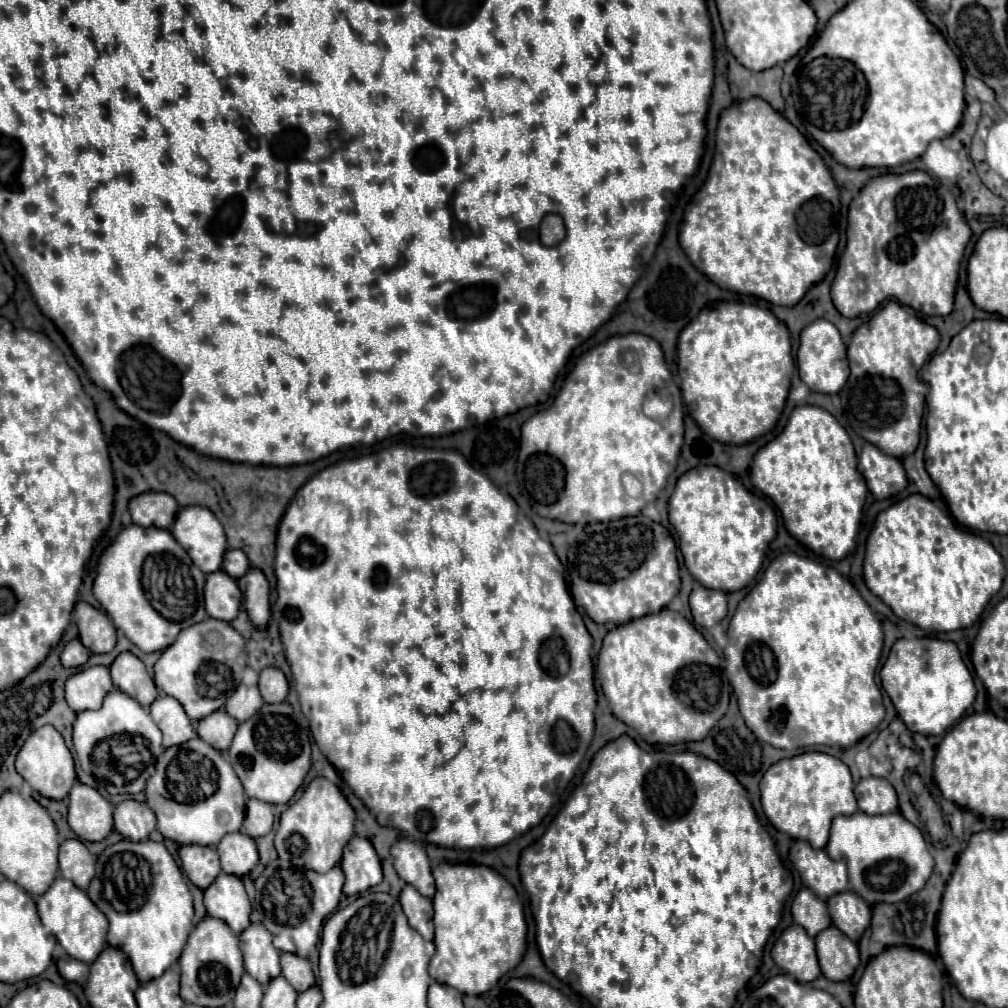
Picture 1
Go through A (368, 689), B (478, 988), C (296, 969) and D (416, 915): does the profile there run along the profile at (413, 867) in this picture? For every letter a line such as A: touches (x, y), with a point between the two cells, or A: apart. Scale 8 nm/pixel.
A: touches (414, 839)
B: touches (434, 882)
C: apart
D: touches (417, 890)

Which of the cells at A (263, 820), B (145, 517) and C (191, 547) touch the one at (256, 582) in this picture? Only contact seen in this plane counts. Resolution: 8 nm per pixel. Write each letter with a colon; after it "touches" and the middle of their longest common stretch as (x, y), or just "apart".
A: apart
B: apart
C: apart

